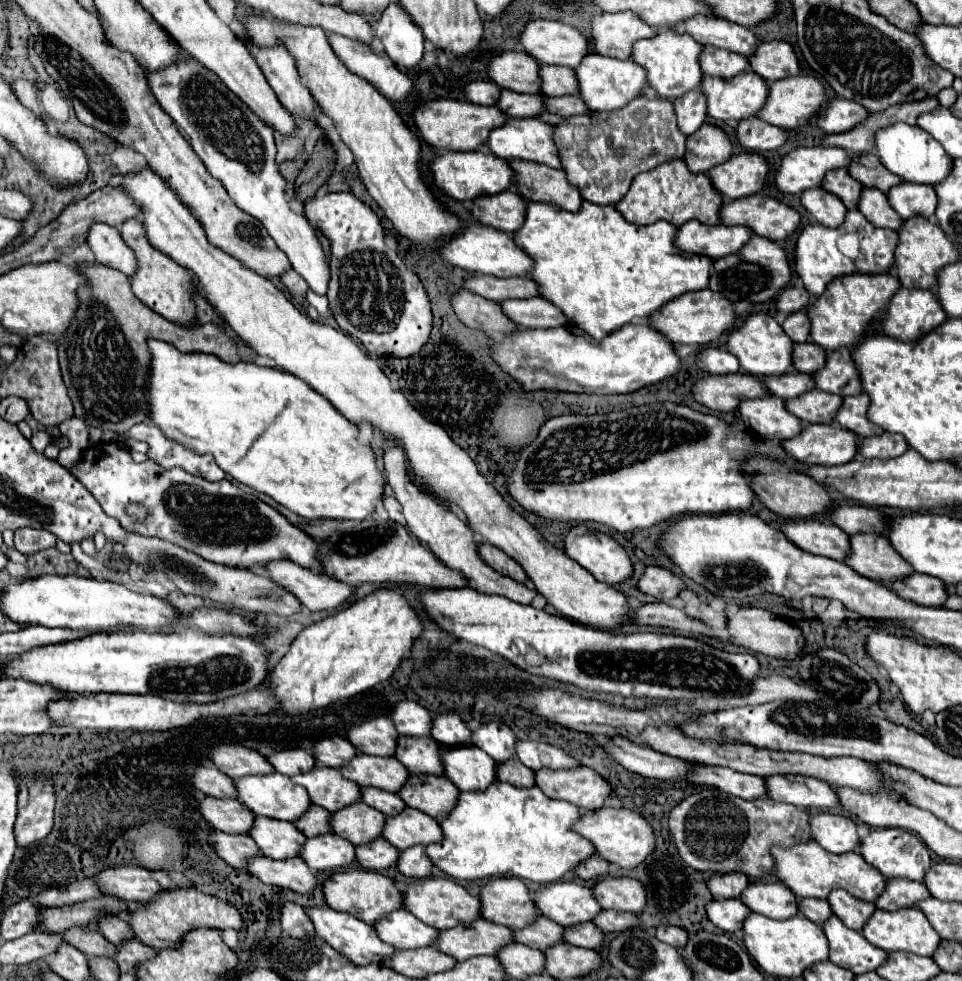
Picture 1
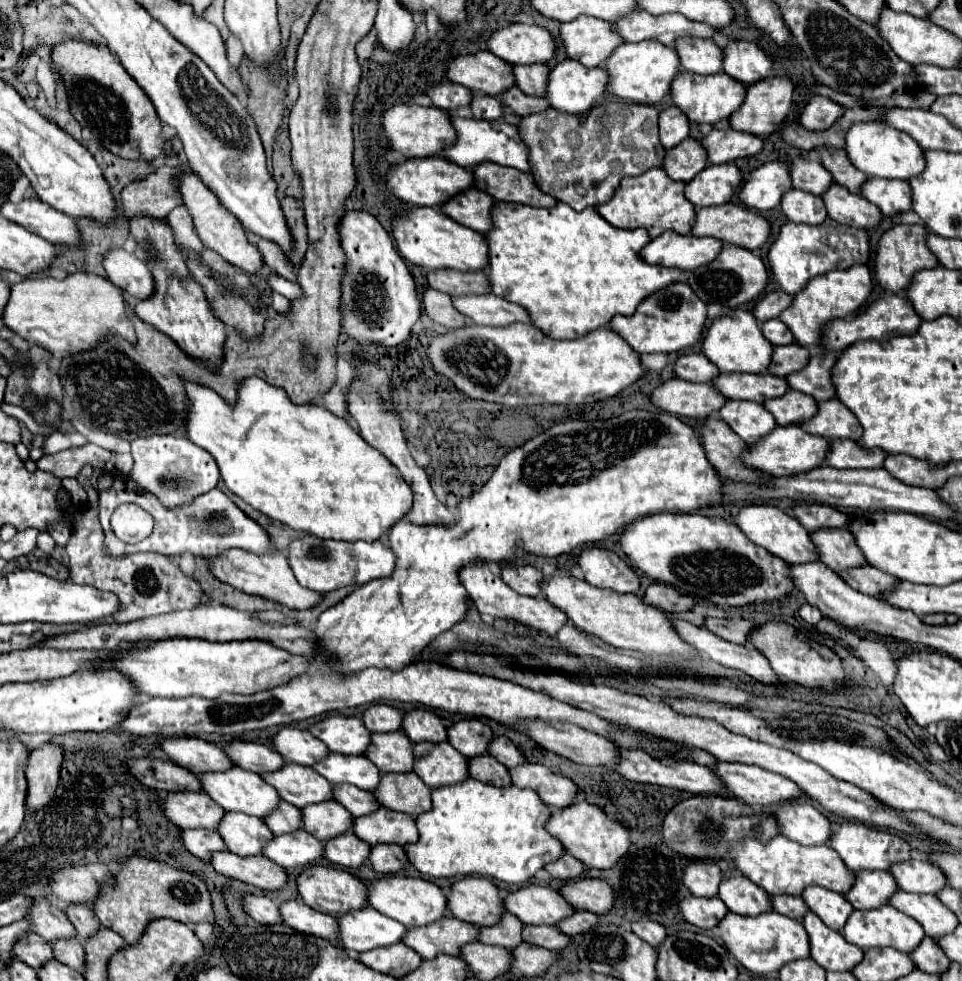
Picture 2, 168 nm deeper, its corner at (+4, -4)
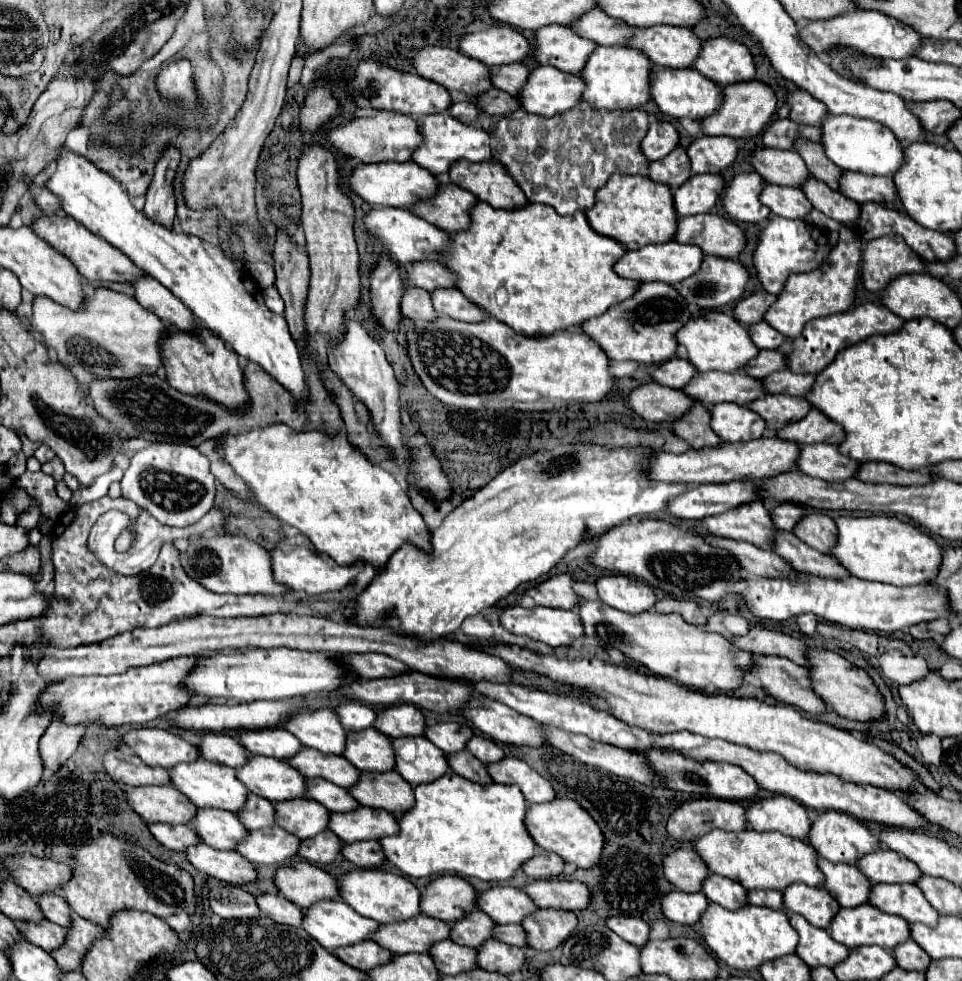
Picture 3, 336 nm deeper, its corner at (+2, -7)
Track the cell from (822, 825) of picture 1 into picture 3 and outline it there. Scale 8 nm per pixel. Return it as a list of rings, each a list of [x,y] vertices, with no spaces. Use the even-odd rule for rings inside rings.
[[[774,795],[752,803],[746,811],[754,831],[778,831],[794,839],[806,839],[810,833],[810,815],[796,799]]]

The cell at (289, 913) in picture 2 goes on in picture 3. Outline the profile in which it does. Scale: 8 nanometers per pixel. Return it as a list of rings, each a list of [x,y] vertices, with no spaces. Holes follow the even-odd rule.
[[[258,895],[256,899],[258,899],[258,907],[260,907],[262,915],[266,915],[272,921],[282,923],[282,925],[302,927],[304,909],[290,903],[286,897],[282,897],[282,895]]]

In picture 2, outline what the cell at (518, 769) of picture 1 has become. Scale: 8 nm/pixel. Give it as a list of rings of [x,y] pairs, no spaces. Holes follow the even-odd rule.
[[[490,754],[476,756],[476,760],[470,758],[470,772],[474,780],[480,780],[484,784],[492,784],[498,788],[506,788],[512,784],[508,768],[502,766],[498,760],[494,760]]]

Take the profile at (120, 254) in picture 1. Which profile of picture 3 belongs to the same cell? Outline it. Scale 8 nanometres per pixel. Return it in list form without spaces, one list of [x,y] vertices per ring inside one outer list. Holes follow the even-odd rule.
[[[142,275],[142,279],[140,277],[134,279],[132,287],[134,287],[134,297],[142,307],[146,307],[154,315],[158,315],[162,321],[170,321],[172,325],[176,325],[182,331],[192,329],[192,323],[194,323],[192,311],[182,301],[178,301],[154,277]]]

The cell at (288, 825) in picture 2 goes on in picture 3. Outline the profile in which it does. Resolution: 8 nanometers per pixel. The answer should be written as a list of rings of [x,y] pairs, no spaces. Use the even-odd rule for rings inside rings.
[[[250,793],[250,799],[248,799],[246,807],[238,813],[238,817],[242,819],[242,823],[250,831],[278,825],[274,803],[270,803],[268,799],[262,799],[258,795],[252,795],[252,793]]]

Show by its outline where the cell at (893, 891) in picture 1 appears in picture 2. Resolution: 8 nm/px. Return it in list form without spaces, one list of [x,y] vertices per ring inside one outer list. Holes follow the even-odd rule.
[[[856,872],[856,880],[844,898],[856,910],[870,910],[888,904],[888,896],[896,890],[898,886],[888,872]]]

